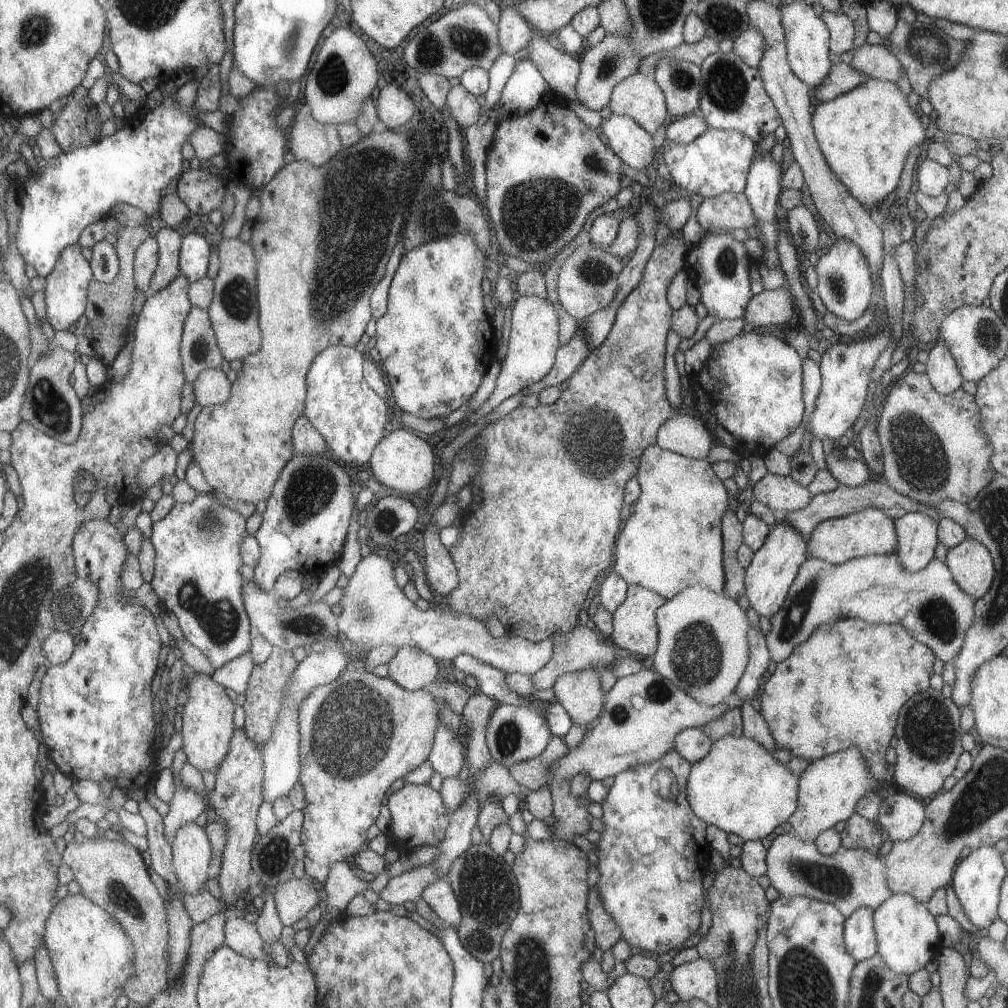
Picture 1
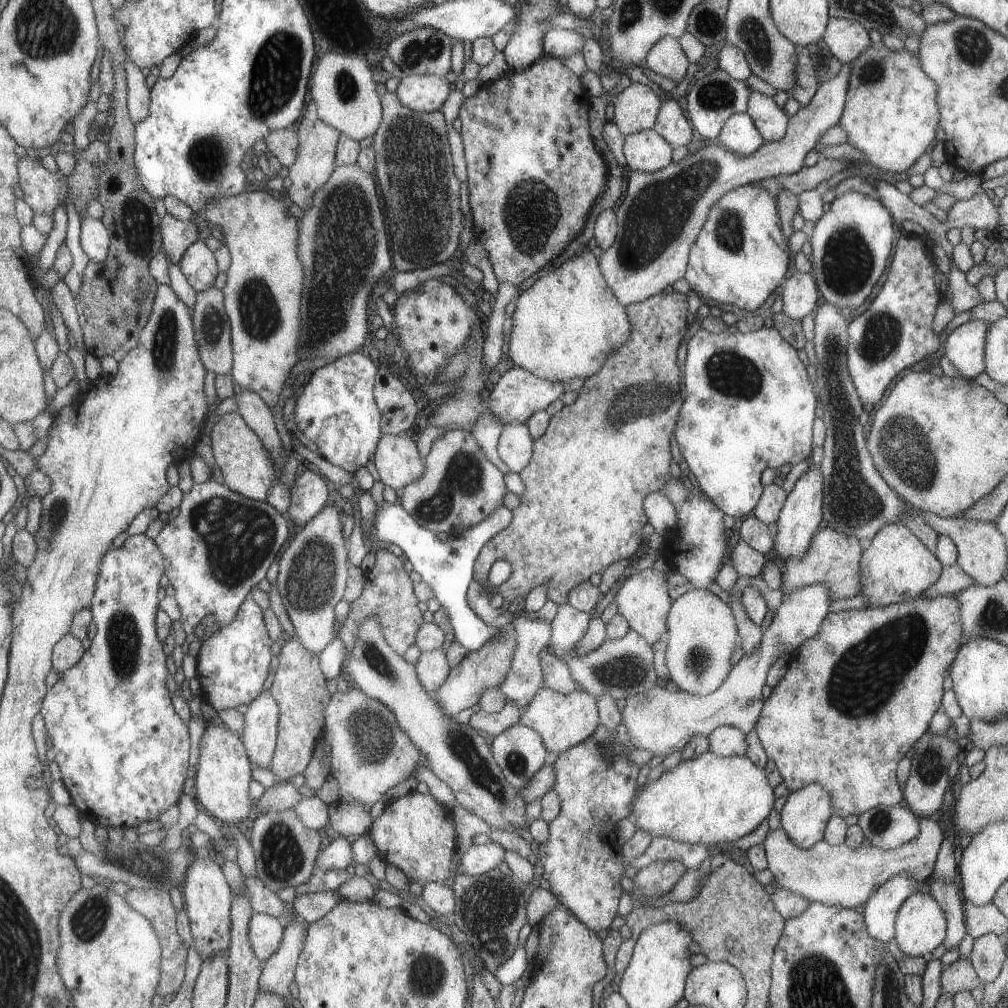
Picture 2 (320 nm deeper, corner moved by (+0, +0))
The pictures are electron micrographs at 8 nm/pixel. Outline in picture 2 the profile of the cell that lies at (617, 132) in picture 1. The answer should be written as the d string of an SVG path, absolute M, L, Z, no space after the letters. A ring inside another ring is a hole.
M646 129L624 137L622 152L633 172L653 173L672 162L673 148L655 130Z

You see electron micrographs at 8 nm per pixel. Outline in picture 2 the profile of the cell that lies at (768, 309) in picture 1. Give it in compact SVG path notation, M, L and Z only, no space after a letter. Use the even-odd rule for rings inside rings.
M794 272L782 283L781 312L791 320L801 320L820 303L814 279L809 273Z

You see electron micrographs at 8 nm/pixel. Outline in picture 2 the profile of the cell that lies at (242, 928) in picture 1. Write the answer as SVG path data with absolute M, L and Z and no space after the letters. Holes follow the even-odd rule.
M254 914L249 922L249 942L257 958L265 963L277 953L283 942L285 926L269 914Z

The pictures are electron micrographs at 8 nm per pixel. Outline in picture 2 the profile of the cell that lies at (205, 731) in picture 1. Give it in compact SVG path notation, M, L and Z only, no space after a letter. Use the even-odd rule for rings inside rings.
M225 724L222 726L205 727L200 738L200 755L196 769L194 797L199 807L218 822L237 822L242 825L251 810L254 810L254 800L249 796L251 790L251 766L249 754L244 740L239 733L231 731Z

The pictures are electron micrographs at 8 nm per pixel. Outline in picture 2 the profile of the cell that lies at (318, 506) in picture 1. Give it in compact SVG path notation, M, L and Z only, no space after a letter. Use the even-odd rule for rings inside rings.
M249 598L231 625L220 628L202 643L197 659L197 678L201 685L202 699L210 703L216 712L229 708L238 710L239 706L256 701L264 692L263 684L270 677L275 644L264 617L265 610Z

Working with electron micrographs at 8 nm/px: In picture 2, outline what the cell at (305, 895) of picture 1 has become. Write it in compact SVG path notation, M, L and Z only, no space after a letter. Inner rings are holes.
M294 918L285 926L283 942L276 954L263 965L260 990L289 998L289 986L296 981L301 952L305 948L308 924Z

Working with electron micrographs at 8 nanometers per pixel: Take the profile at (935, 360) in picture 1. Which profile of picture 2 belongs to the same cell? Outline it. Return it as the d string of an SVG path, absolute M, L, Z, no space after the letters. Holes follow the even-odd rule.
M970 320L945 336L943 356L949 360L959 378L974 380L984 372L984 339L988 329L989 322Z

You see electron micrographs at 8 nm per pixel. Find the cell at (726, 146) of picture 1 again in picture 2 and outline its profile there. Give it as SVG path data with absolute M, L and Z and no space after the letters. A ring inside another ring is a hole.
M745 111L734 113L724 122L716 142L731 153L745 157L756 153L765 144L760 132L756 130L755 124Z

